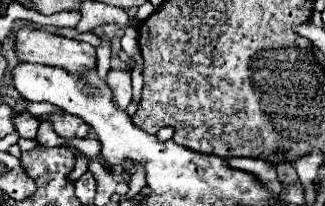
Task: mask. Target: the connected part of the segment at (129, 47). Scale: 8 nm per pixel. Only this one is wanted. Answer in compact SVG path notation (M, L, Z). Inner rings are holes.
M127 27L123 37L121 37L121 47L125 53L129 55L137 55L139 53L139 45L137 45L137 29L133 27Z

